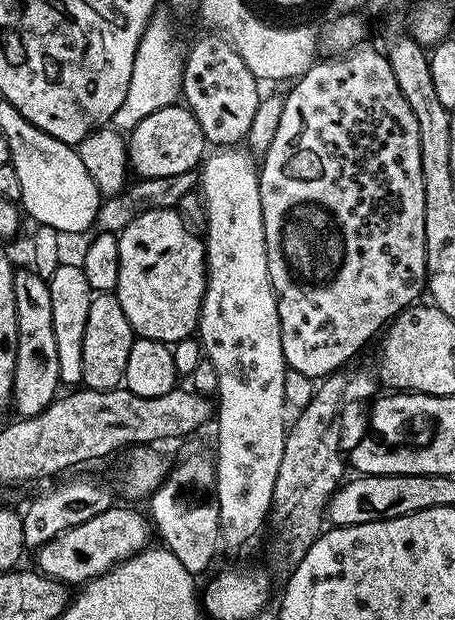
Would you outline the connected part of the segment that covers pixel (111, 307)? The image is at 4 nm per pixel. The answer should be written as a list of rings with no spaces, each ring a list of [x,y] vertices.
[[[98,292],[91,297],[88,324],[84,328],[84,372],[81,385],[87,390],[117,390],[123,385],[128,368],[128,352],[132,352],[134,329],[120,308],[117,293]]]

